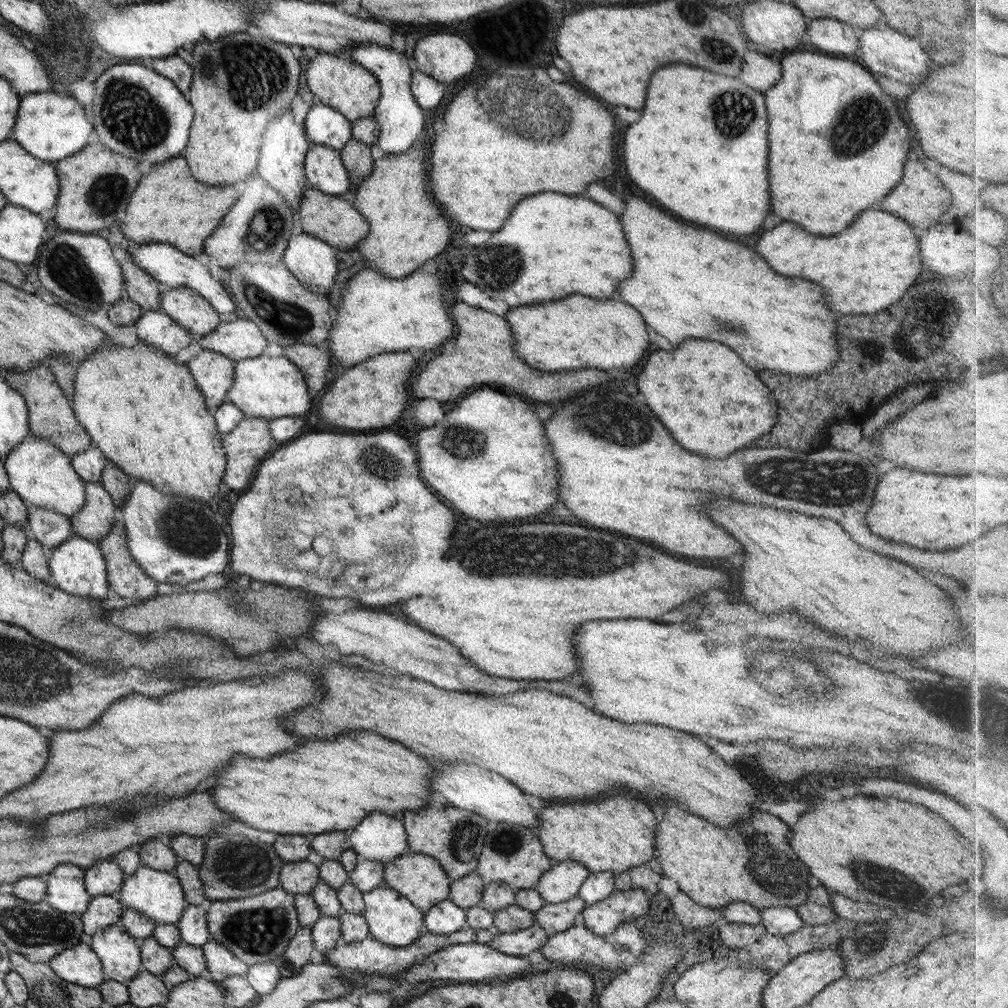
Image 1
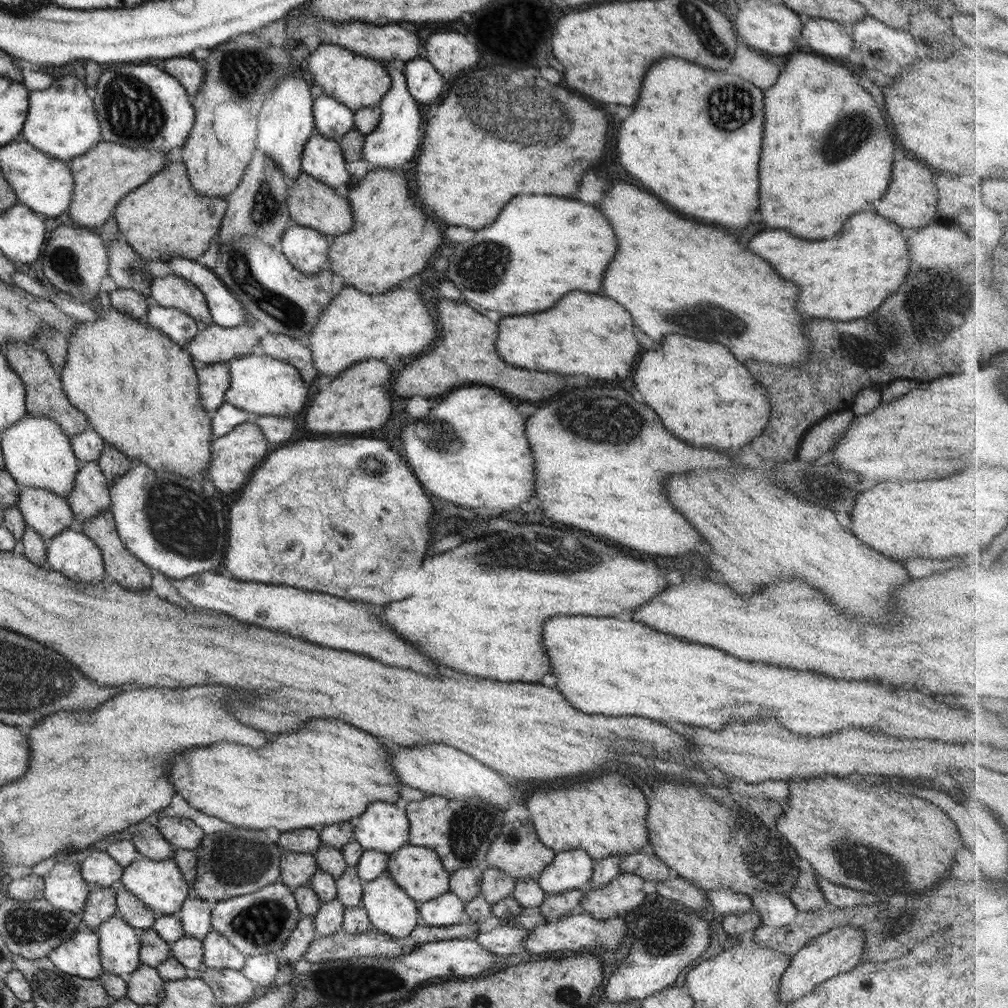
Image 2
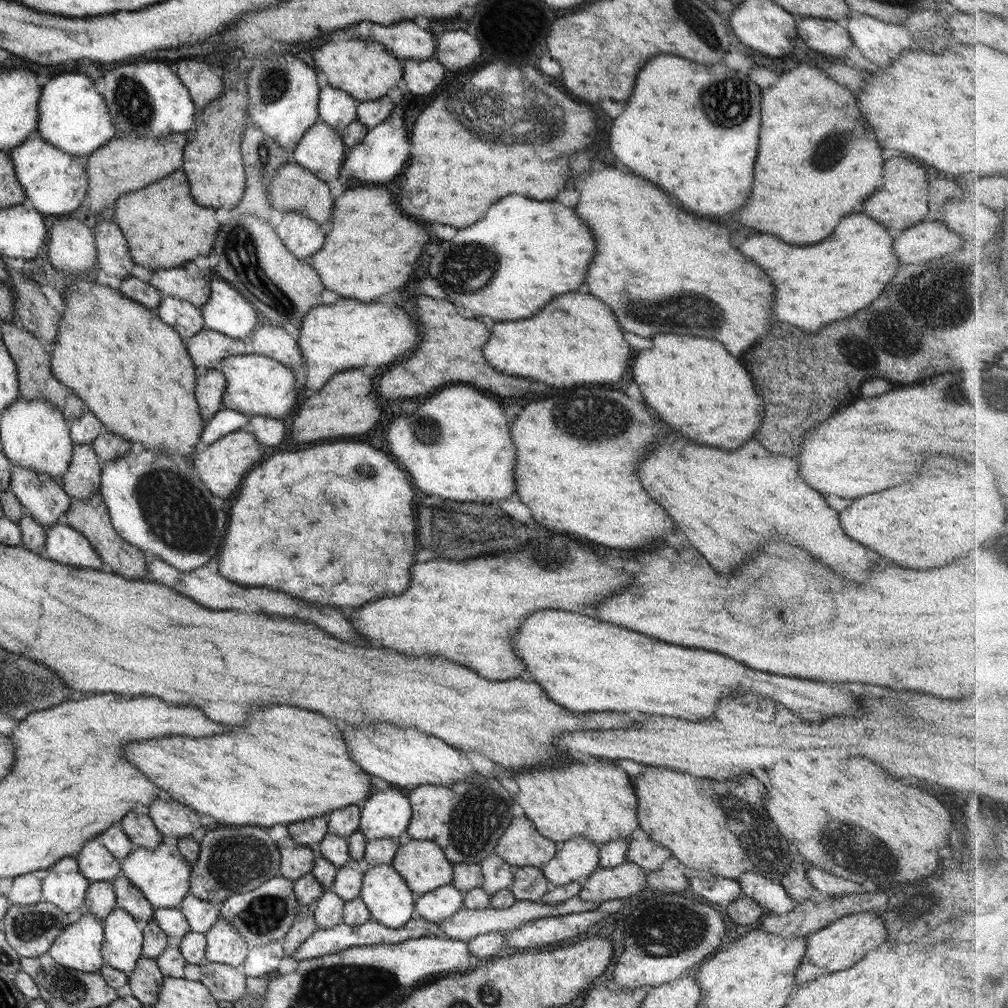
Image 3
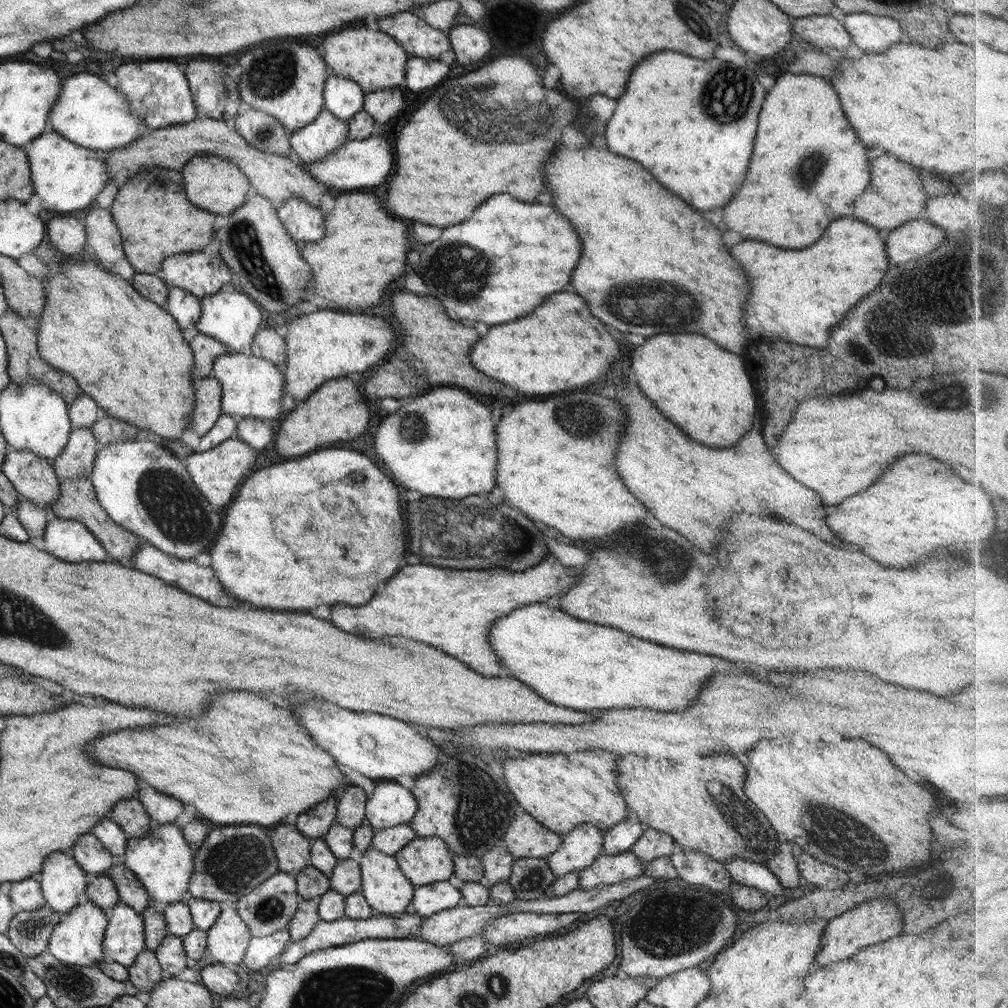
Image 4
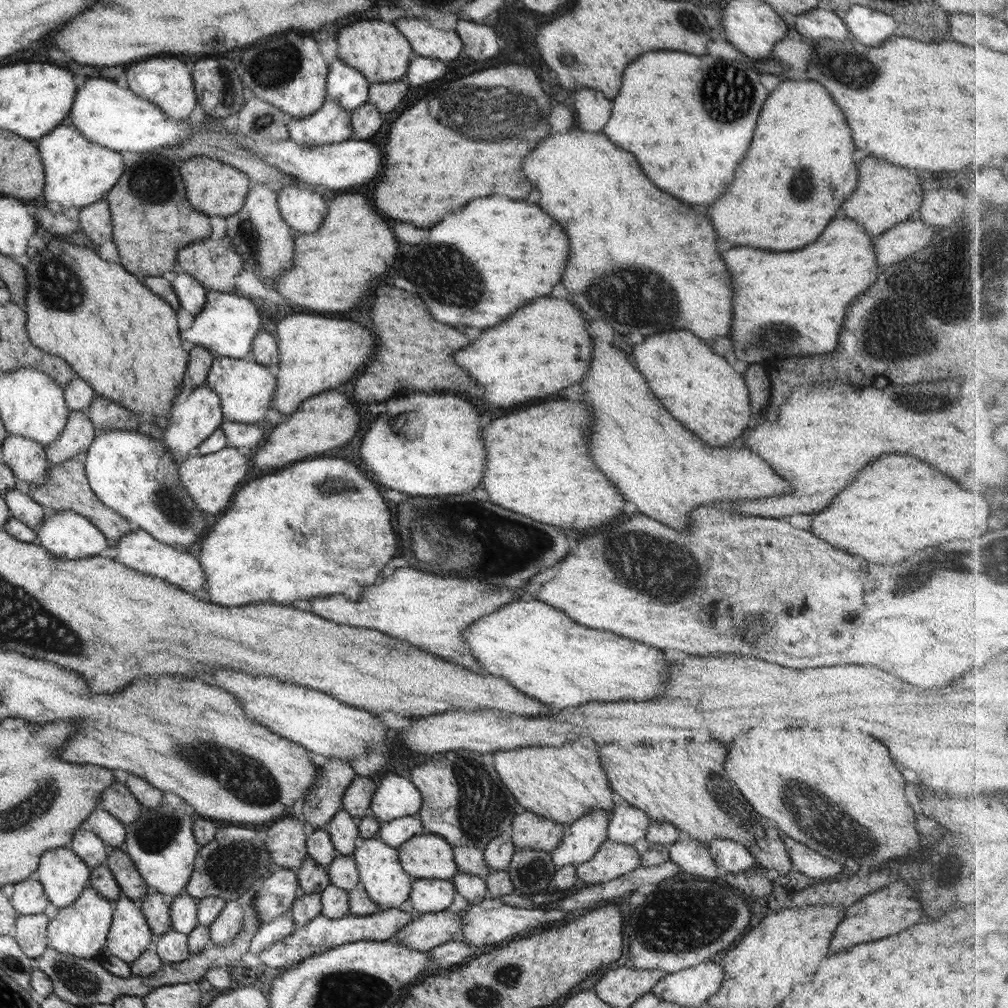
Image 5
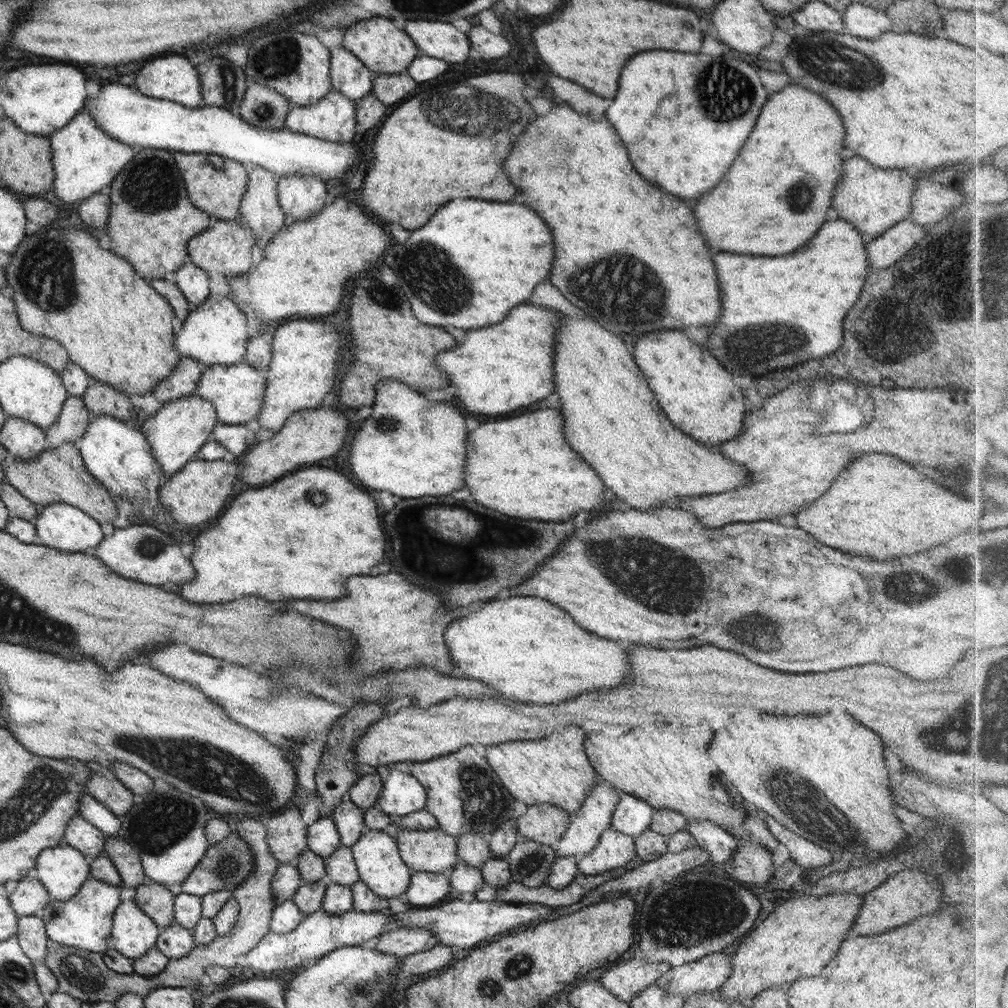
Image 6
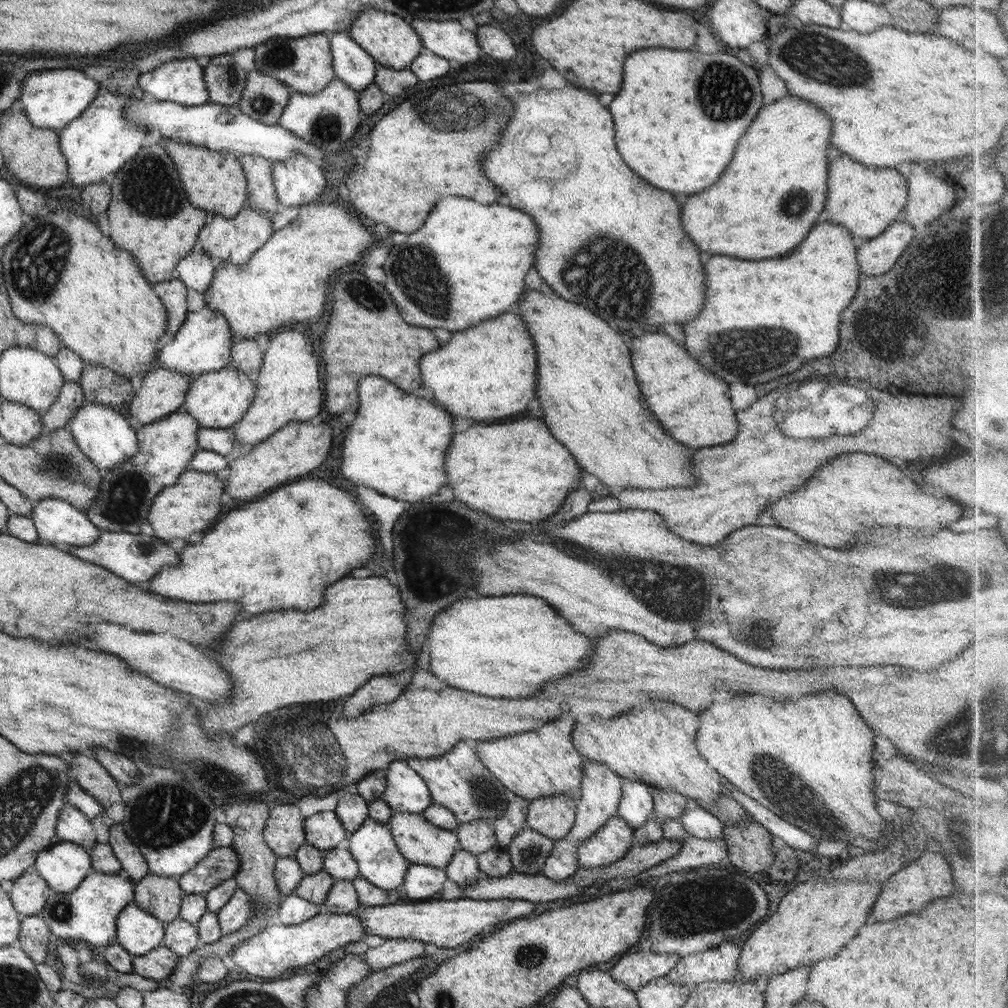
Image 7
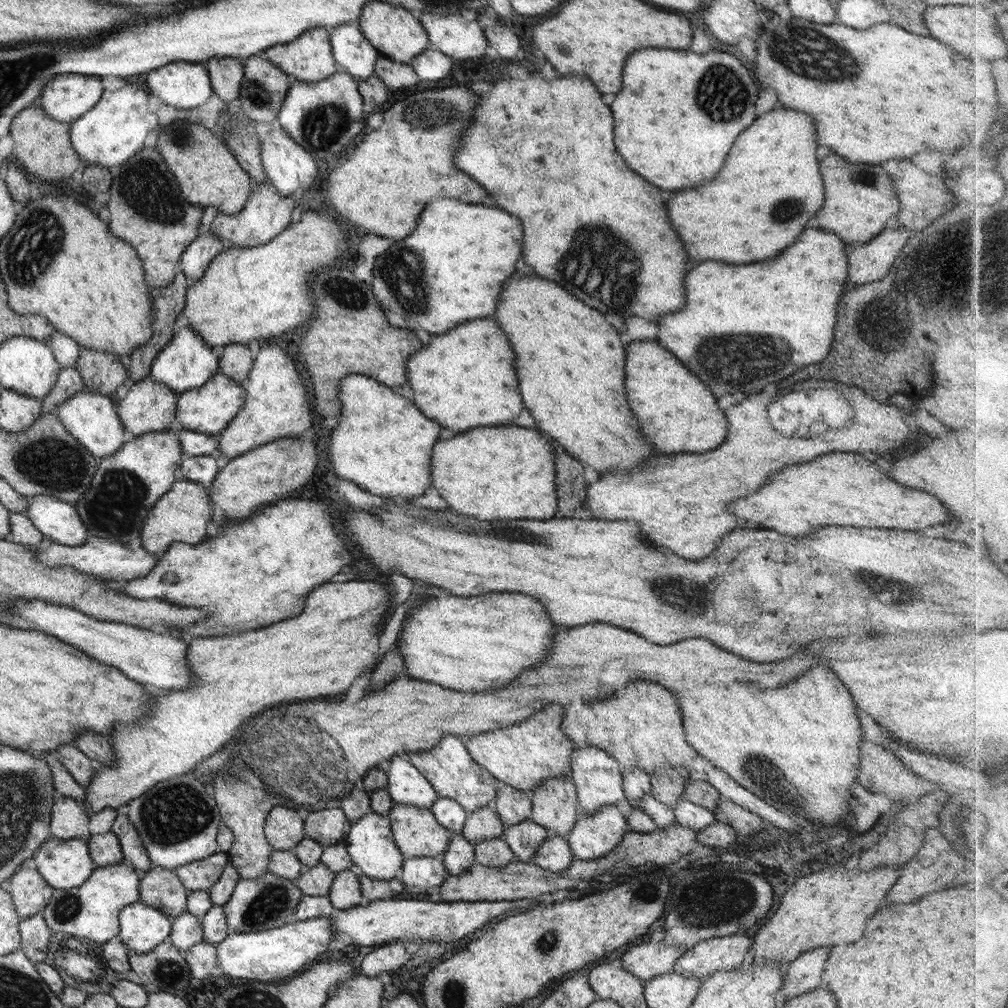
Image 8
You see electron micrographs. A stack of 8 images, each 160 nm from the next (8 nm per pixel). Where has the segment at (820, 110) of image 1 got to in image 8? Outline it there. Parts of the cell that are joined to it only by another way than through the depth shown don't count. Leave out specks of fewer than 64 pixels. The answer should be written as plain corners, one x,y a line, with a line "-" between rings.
778,108
778,110
772,110
772,112
766,112
762,116
758,116
752,126
748,126
734,142
730,154
728,154
728,160
724,164
724,168
720,170
720,174
704,184
704,186
698,186
698,188
690,188
690,190
680,190
676,192
670,200
668,200
668,214
670,214
670,220
676,228
676,232
680,234
690,258
694,260
722,260
722,262
728,262
728,264
750,264
750,262
760,262
760,260
766,260
766,258
772,258
772,256
778,256
780,252
784,252
800,234
802,230
808,226
808,220
812,216
816,216
816,212
822,208
824,204
824,186
822,186
822,176
820,176
820,170
818,170
818,144
816,144
816,126
812,122
812,118
808,118
808,114
800,114
796,110
786,110
786,108

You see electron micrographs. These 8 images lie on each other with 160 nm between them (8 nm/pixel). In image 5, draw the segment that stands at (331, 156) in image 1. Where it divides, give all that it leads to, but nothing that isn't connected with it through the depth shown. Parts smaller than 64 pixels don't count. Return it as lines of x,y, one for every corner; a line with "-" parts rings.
327,100
320,109
306,118
291,119
289,138
302,145
320,146
354,138
350,113
333,100

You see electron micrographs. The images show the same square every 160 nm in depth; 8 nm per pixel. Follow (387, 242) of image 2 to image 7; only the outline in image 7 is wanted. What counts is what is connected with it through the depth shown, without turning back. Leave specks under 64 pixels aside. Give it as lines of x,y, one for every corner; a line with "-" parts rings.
314,203
301,205
298,216
284,228
274,231
268,242
242,267
231,262
217,262
218,267
214,271
209,289
203,293
207,307
227,318
234,339
252,339
262,332
280,328
286,322
292,324
314,320
326,308
326,284
332,276
332,270
358,262
364,256
364,250
372,246
372,242
374,236
360,224
358,218
348,214
342,206

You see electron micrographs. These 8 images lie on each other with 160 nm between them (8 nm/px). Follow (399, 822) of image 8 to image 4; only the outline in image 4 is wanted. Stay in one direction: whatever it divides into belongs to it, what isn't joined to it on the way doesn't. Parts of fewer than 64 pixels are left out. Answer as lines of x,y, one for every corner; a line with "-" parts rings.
414,837
396,854
400,871
415,886
448,881
454,873
453,852
441,838

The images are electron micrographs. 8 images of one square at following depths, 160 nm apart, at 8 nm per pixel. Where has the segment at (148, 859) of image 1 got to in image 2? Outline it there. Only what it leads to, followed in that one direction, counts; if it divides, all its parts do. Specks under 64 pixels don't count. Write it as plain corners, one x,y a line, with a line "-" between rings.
138,822
127,828
127,837
134,843
136,850
140,856
149,858
150,860
166,860
173,858
175,848
162,836
158,827

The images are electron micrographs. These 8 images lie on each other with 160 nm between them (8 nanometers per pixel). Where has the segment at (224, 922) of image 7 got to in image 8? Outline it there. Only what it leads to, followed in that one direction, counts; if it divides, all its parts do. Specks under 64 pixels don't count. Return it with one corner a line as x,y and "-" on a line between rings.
267,871
260,878
242,878
232,896
223,904
229,934
253,933
292,924
295,908
303,897
302,891
292,880
280,878

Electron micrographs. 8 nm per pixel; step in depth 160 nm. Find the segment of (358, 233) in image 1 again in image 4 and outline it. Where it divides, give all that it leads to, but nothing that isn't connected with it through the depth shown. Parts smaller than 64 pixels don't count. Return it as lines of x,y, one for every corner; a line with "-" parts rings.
197,118
194,121
164,129
148,130
140,140
120,150
108,151
106,159
107,170
112,181
122,170
128,170
128,178
142,170
149,170
154,166
182,170
184,165
193,157
200,155
216,155
217,157
232,161
242,170
253,191
268,199
275,208
282,206
289,198
301,198
310,206
320,207
320,198
331,192
329,188
318,182
293,156
280,156
266,154
250,146
244,137
236,132
233,123
214,121
212,118

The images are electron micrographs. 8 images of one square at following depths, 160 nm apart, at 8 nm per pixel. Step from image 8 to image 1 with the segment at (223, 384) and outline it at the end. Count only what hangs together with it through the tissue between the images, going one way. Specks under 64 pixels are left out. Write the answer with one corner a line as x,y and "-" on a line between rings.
260,355
235,361
234,380
227,393
227,400
248,417
274,420
306,414
310,410
308,389
303,372
288,358

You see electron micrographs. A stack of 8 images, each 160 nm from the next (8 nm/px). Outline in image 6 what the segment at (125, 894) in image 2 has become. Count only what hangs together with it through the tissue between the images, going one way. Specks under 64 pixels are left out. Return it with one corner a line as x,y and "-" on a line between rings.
108,835
103,854
112,859
116,870
122,875
122,884
130,888
144,885
146,872
143,871
142,858
131,843
117,835

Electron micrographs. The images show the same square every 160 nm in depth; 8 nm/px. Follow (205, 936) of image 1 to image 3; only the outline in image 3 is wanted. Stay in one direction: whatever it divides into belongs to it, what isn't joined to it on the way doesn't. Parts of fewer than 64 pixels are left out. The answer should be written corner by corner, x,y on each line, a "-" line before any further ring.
190,894
181,900
180,909
188,921
190,931
205,934
218,919
223,903
212,903

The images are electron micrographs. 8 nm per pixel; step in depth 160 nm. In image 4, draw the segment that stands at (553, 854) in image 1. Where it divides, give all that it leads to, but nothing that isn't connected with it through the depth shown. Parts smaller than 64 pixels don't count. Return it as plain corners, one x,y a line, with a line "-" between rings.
596,748
570,754
530,753
528,758
506,760
503,772
517,803
556,834
567,835
585,822
606,831
628,818
630,810
617,783
617,758
606,750

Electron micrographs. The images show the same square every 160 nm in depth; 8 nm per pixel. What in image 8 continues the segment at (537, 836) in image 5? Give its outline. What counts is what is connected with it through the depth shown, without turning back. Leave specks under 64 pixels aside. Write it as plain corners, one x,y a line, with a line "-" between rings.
568,775
547,778
530,795
531,821
558,836
569,834
576,821
584,815
580,812
576,787

